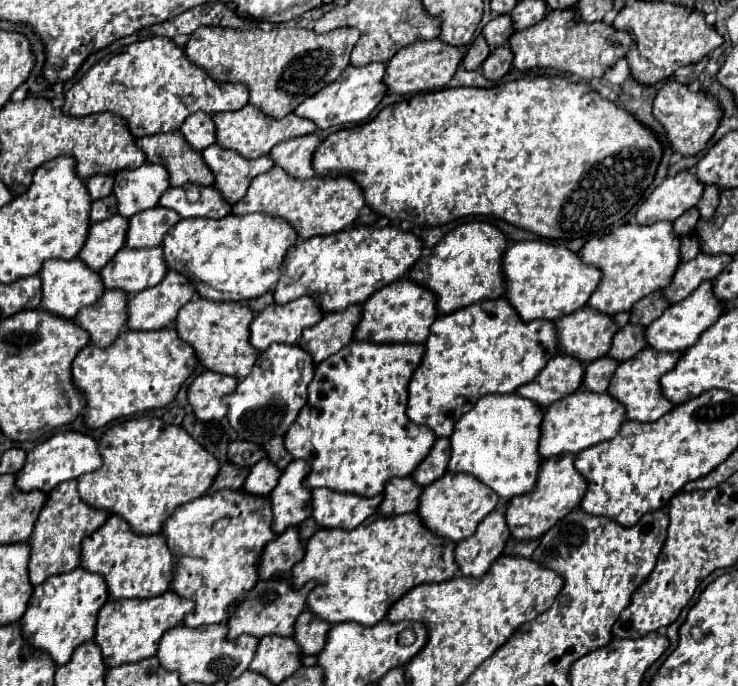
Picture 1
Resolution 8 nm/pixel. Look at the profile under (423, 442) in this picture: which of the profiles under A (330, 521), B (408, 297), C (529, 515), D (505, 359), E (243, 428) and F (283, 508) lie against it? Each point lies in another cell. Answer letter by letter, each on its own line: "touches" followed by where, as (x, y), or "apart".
A: touches (345, 493)
B: touches (387, 343)
C: apart
D: touches (407, 398)
E: touches (305, 402)
F: touches (306, 473)

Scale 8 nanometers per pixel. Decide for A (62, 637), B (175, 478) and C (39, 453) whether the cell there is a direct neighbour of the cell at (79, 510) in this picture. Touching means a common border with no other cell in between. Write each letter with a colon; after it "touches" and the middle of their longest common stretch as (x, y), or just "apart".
A: touches (54, 576)
B: touches (86, 503)
C: touches (61, 482)

